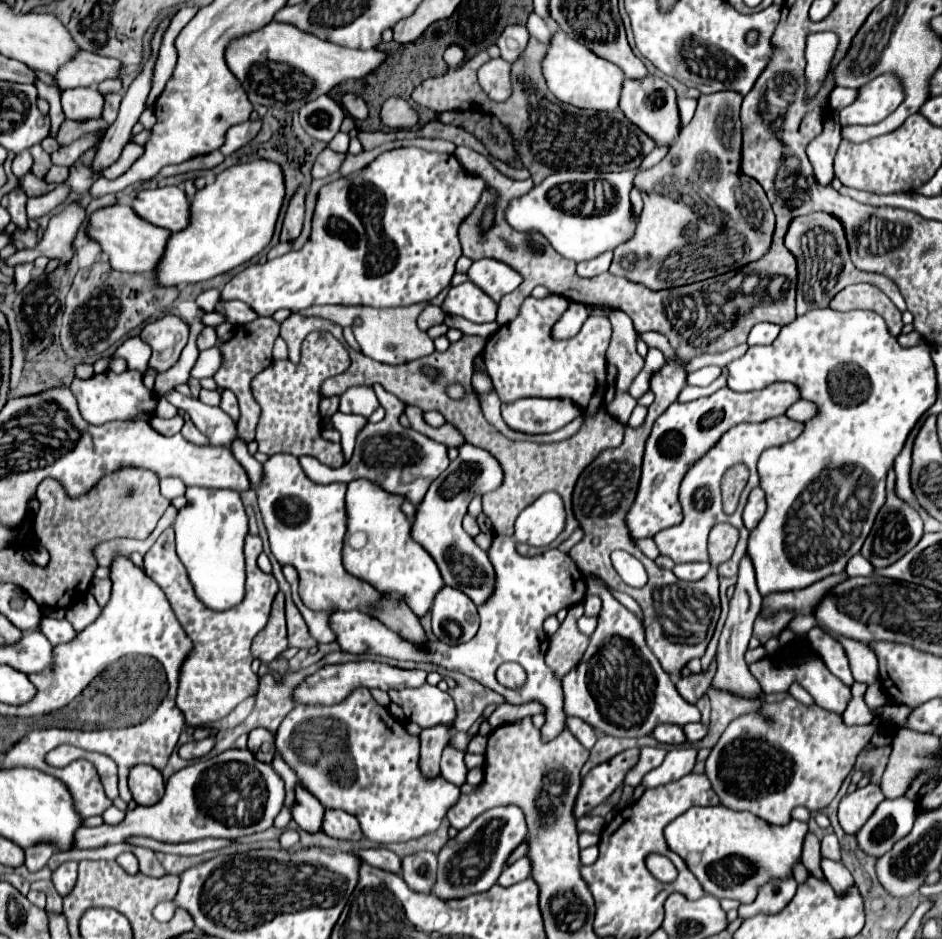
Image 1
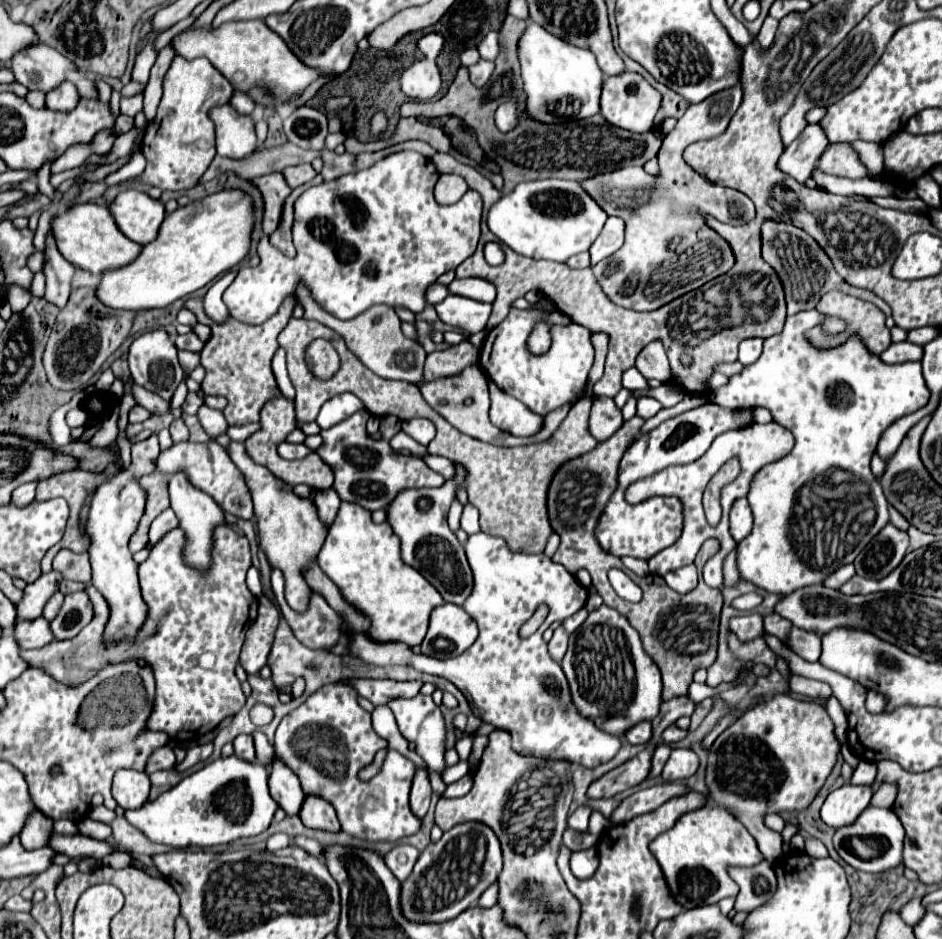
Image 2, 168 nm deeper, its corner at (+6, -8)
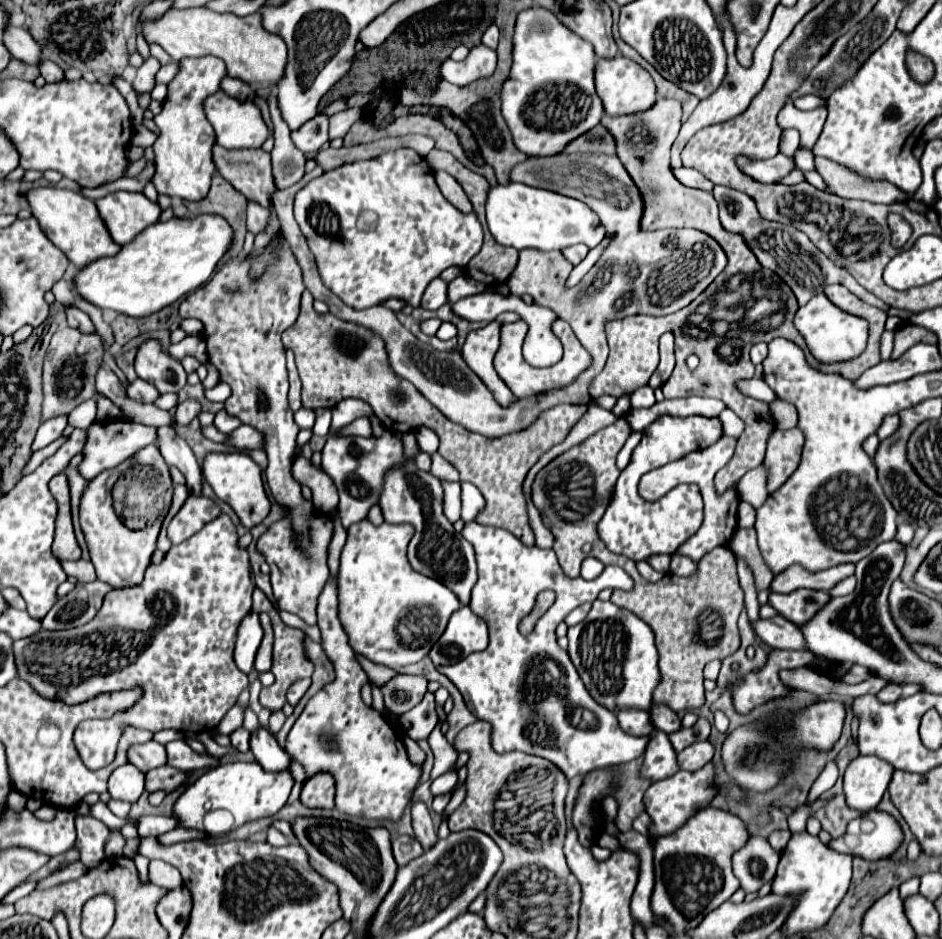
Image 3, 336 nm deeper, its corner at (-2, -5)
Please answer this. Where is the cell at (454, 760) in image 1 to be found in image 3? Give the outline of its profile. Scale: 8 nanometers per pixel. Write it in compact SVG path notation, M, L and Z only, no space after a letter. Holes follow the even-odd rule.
M427 693L423 697L423 701L413 707L411 711L407 711L407 715L399 717L401 727L405 729L405 733L413 739L427 739L429 733L435 729L437 725L437 713L435 713L435 697L433 693Z

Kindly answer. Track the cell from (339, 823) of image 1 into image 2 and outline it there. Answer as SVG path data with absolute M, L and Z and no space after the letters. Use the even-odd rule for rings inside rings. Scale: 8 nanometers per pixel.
M309 796L307 802L303 802L303 810L299 814L299 818L303 820L303 824L307 828L315 828L315 830L323 830L323 832L341 832L341 824L335 816L335 810L329 802Z

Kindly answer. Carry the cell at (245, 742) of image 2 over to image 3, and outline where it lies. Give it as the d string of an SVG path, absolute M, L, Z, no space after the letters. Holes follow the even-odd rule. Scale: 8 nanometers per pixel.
M243 727L235 729L235 731L229 735L229 739L231 739L231 745L233 745L237 751L241 751L241 753L249 751L249 731L245 731Z

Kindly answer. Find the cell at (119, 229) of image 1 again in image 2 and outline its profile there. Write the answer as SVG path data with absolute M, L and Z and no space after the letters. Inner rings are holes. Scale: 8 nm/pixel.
M75 204L67 214L61 214L61 216L53 216L51 218L51 230L55 234L55 240L57 240L57 246L59 246L59 252L75 262L75 274L72 279L71 287L72 289L86 287L86 286L97 286L97 285L85 285L84 284L84 273L89 273L90 275L102 276L103 272L107 270L117 270L121 266L127 266L131 264L143 250L141 244L135 244L133 240L125 238L119 230L119 226L115 226L115 218L111 214L111 210L107 206L97 206L97 204Z

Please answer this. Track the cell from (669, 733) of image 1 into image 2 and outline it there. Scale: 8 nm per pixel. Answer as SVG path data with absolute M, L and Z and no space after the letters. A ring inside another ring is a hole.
M639 722L625 736L631 744L647 744L653 738L653 726L651 722Z

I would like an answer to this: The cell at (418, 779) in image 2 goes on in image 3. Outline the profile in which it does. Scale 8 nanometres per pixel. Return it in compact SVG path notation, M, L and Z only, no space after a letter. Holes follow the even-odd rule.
M413 803L411 813L413 813L415 839L419 839L423 849L431 849L437 843L437 831L435 831L435 827L431 823L429 809L425 807L425 803Z

